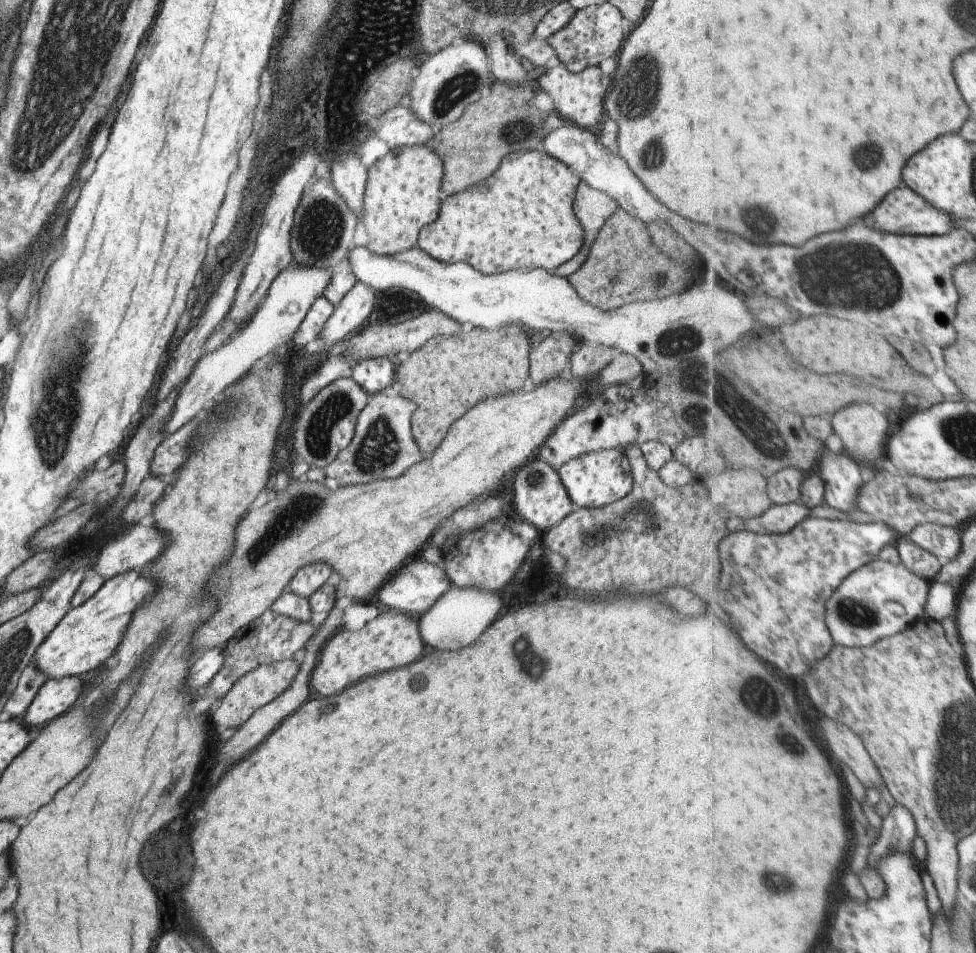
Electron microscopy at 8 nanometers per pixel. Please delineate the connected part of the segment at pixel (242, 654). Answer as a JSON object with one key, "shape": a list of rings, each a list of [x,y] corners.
{"shape":[[[269,609],[265,610],[263,614],[251,621],[240,634],[231,637],[223,646],[225,648],[225,660],[221,662],[219,670],[211,678],[207,694],[215,694],[219,702],[229,692],[234,682],[238,681],[243,674],[278,660],[291,659],[293,654],[304,648],[312,638],[314,621],[312,618],[307,622],[299,622],[295,618],[279,616],[279,614],[275,614]]]}

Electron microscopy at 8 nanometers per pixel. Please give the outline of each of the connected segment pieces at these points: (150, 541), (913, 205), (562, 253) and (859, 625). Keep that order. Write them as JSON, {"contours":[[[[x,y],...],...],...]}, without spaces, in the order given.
{"contours":[[[[133,526],[107,542],[101,552],[94,553],[97,560],[90,567],[103,580],[135,570],[159,556],[165,538],[153,526]]],[[[900,185],[897,189],[893,189],[879,204],[879,208],[867,214],[862,221],[875,230],[899,235],[943,235],[954,229],[953,216],[949,212],[935,208],[933,204],[927,202],[926,198],[923,198],[923,195],[917,194],[907,185]]],[[[540,148],[523,149],[507,153],[501,158],[499,166],[487,178],[484,178],[481,182],[477,182],[475,186],[459,192],[459,194],[455,193],[453,196],[450,195],[441,200],[437,218],[433,222],[423,226],[422,229],[419,229],[416,246],[425,254],[429,254],[433,260],[437,259],[439,262],[443,262],[443,264],[453,264],[453,262],[463,261],[484,275],[495,275],[514,270],[526,271],[534,268],[554,271],[557,266],[563,264],[563,262],[567,262],[567,259],[573,258],[579,252],[579,246],[583,244],[583,232],[581,232],[581,226],[579,226],[579,222],[577,222],[577,218],[575,218],[575,214],[573,214],[573,209],[571,208],[575,196],[575,188],[577,188],[579,180],[580,178],[577,178],[563,162],[554,156],[548,155]]],[[[880,558],[859,568],[843,581],[838,592],[827,602],[827,623],[835,645],[872,647],[883,638],[910,629],[927,614],[931,585],[932,582],[911,572],[903,562],[893,564]]]]}

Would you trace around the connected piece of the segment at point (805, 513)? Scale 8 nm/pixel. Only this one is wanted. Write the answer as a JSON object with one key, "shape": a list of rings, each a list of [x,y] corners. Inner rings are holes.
{"shape":[[[799,503],[773,504],[762,516],[743,519],[731,515],[728,527],[731,533],[739,531],[753,531],[763,534],[787,534],[811,516],[810,510]]]}

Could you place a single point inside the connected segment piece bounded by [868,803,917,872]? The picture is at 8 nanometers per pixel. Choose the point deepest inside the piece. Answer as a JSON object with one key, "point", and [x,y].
{"point":[897,834]}

